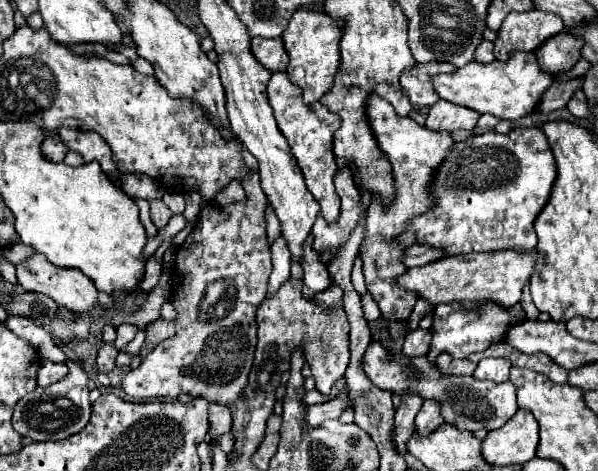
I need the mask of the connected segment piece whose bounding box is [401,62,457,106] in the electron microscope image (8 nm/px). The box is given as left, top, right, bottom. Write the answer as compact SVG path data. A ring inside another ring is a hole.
M429 62L429 64L415 64L409 72L403 72L401 76L401 88L411 98L413 106L433 106L439 96L433 92L433 86L429 84L431 76L443 74L443 72L455 72L457 68L447 62Z

